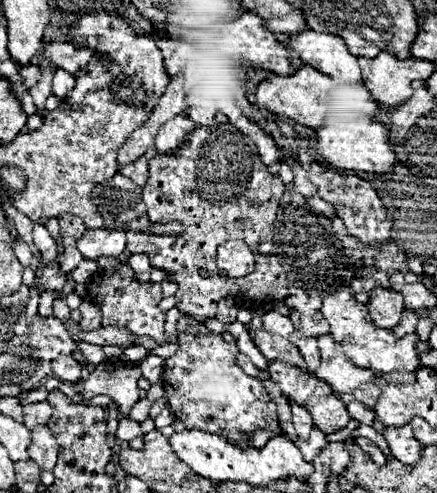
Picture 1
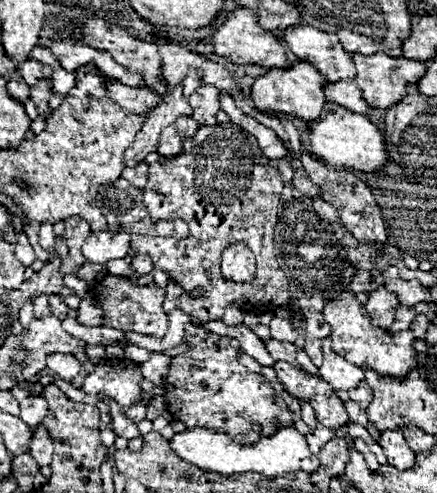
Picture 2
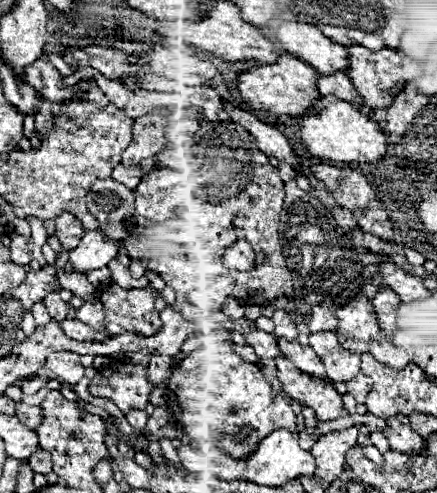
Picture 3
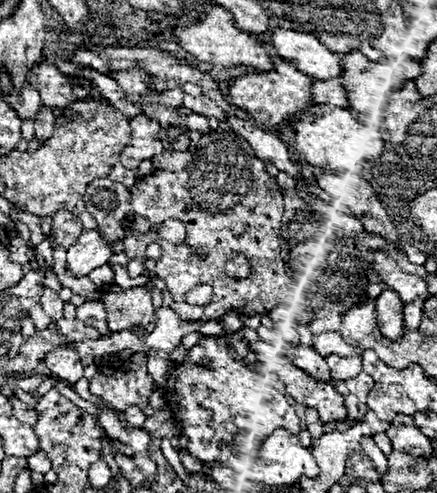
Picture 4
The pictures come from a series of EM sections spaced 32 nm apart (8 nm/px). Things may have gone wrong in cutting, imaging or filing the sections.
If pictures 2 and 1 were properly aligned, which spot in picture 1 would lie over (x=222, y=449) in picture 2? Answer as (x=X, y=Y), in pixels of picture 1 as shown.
(x=217, y=455)

